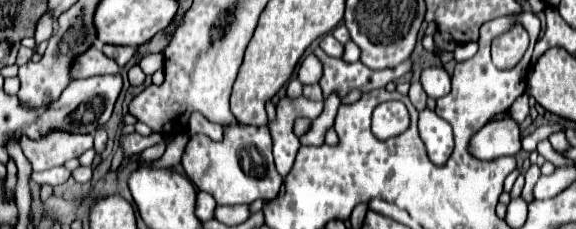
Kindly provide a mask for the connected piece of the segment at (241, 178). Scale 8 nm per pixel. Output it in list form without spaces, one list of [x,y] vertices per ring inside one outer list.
[[[228,125],[224,127],[224,141],[216,143],[206,135],[192,135],[182,167],[188,179],[200,189],[210,193],[218,205],[240,205],[256,199],[274,199],[282,185],[282,177],[274,167],[272,137],[268,127]]]

